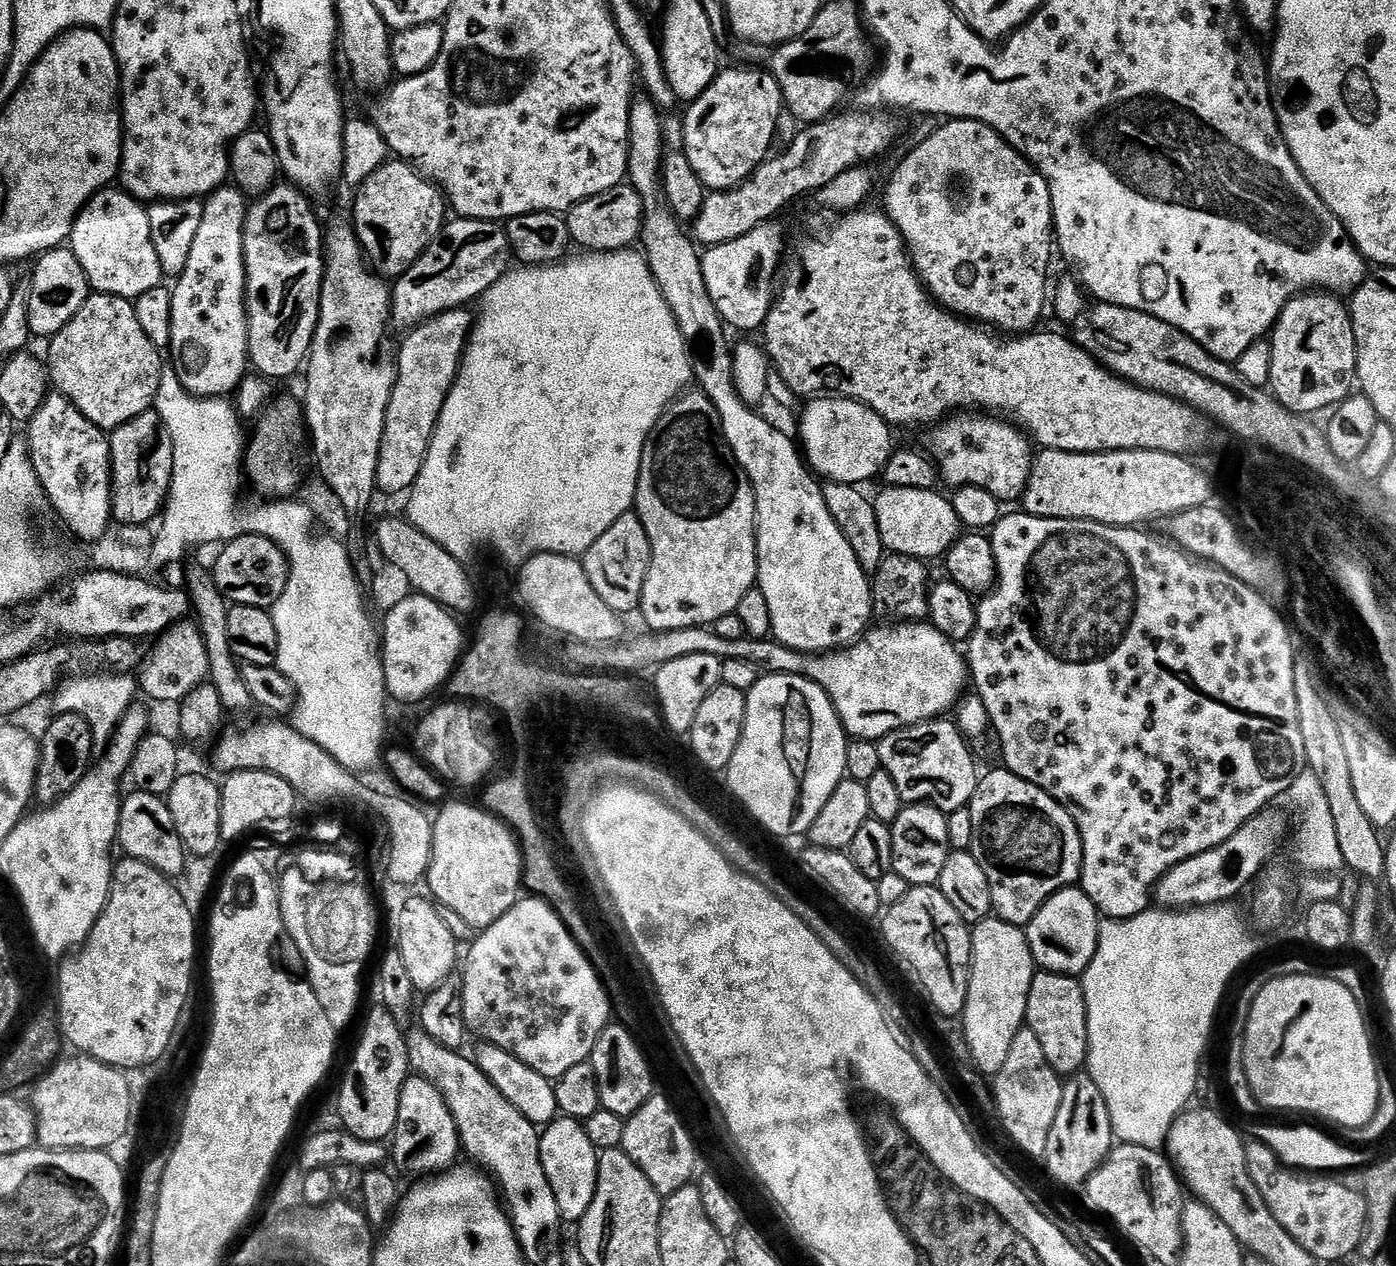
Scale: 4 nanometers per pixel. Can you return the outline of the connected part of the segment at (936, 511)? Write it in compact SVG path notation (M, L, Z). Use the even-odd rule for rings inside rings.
M909 488L883 489L880 497L875 497L876 517L878 518L878 534L882 534L882 542L889 553L898 556L912 556L915 560L932 562L932 559L943 557L952 545L962 535L961 522L955 514L952 501L947 495L939 496L939 491L927 488L926 490L910 490Z

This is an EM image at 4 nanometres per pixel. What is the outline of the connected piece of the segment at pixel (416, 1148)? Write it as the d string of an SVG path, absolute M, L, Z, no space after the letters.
M411 1075L403 1084L399 1099L398 1122L390 1140L390 1156L398 1169L408 1174L430 1174L447 1171L460 1155L457 1124L441 1092L421 1076Z

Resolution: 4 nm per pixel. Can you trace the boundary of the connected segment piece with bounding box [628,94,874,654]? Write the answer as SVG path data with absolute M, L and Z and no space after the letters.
M640 94L633 99L632 109L630 110L630 138L628 139L628 176L630 177L632 187L638 190L638 194L644 200L642 251L648 261L648 269L651 270L652 276L656 280L658 290L662 294L664 301L670 306L670 310L678 322L678 330L682 334L684 341L688 344L688 351L692 354L692 370L695 383L697 385L700 383L700 385L698 385L699 391L707 396L708 400L716 408L716 413L720 419L720 431L724 437L724 441L728 443L728 449L732 452L732 456L735 458L737 464L739 464L741 470L748 475L748 481L752 484L754 498L756 499L756 578L758 586L762 590L762 594L766 594L766 606L770 606L770 622L772 623L771 635L774 637L777 644L785 644L788 648L791 648L793 652L802 652L805 654L835 652L841 648L855 644L869 627L868 619L873 619L874 616L872 610L872 582L869 573L865 572L864 567L858 562L854 550L850 550L850 542L846 542L842 530L838 530L838 526L834 522L834 518L830 514L830 510L824 501L821 485L818 483L817 477L806 467L797 441L793 439L793 437L792 441L786 433L779 432L778 429L772 428L771 422L763 420L758 414L760 412L757 411L755 407L747 405L746 402L739 397L738 390L735 389L734 378L732 377L733 345L731 343L728 344L727 334L729 335L729 333L726 331L724 319L718 314L718 310L710 298L710 290L706 290L706 278L704 277L701 253L699 251L696 253L696 250L698 250L697 245L693 243L688 236L689 241L684 237L684 232L680 229L683 227L678 223L676 217L673 216L672 211L668 209L664 198L664 190L660 183L660 165L666 155L666 137L665 125L662 123L662 117L660 118L659 114L661 115L656 104L654 104L647 95Z

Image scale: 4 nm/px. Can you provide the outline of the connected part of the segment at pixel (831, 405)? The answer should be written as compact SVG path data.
M824 394L819 398L807 401L804 413L800 416L799 443L802 445L806 464L817 477L828 482L838 484L851 484L853 486L864 486L867 480L872 480L881 475L886 462L892 457L894 445L892 445L893 429L874 410L870 410L865 404L856 400L845 400L836 394Z

